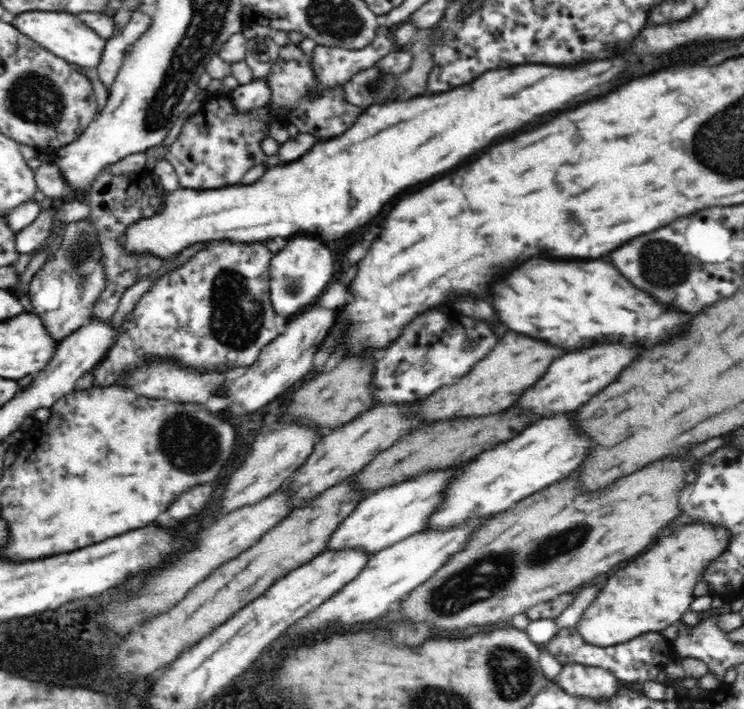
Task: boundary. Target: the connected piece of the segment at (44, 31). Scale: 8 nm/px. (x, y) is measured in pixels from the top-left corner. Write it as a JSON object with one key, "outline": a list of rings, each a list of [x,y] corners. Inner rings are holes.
{"outline":[[[27,9],[18,13],[18,16],[12,20],[12,25],[40,47],[70,61],[71,64],[78,64],[83,68],[100,66],[99,60],[107,40],[98,36],[95,30],[86,26],[86,23],[80,21],[78,15],[74,13],[61,10]]]}

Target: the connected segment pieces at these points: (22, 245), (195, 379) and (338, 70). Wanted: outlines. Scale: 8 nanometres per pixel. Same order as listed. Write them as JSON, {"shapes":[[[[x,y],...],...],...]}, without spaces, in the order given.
{"shapes":[[[[54,206],[42,208],[36,220],[16,233],[15,245],[19,254],[30,254],[40,248],[40,244],[48,238],[52,228],[53,217],[56,213]]],[[[164,360],[154,362],[152,366],[142,366],[140,370],[134,370],[132,374],[121,383],[120,386],[128,387],[134,393],[151,399],[166,400],[182,400],[182,402],[204,402],[208,398],[214,396],[214,388],[218,388],[218,384],[226,382],[226,374],[224,372],[210,372],[210,376],[198,376],[198,372],[188,372],[188,370],[180,370],[174,368],[174,364],[166,364]]],[[[384,28],[364,48],[345,49],[318,45],[312,53],[313,64],[325,87],[348,82],[362,69],[370,68],[395,49],[391,29]]]]}

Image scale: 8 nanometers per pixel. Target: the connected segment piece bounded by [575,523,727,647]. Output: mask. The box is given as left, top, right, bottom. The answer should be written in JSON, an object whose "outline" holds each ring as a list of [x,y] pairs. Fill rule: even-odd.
{"outline":[[[694,523],[694,528],[678,528],[678,532],[666,536],[662,544],[654,544],[652,550],[608,576],[604,588],[584,610],[575,630],[588,644],[600,647],[614,646],[642,633],[664,630],[691,610],[694,585],[700,581],[702,564],[714,560],[722,548],[727,548],[726,532],[702,528],[700,523]]]}

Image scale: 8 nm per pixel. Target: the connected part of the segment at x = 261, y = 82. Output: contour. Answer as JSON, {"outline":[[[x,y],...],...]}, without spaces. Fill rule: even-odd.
{"outline":[[[256,78],[249,83],[238,85],[234,90],[227,92],[226,97],[231,100],[233,110],[250,112],[262,106],[268,106],[271,90],[265,78]]]}

